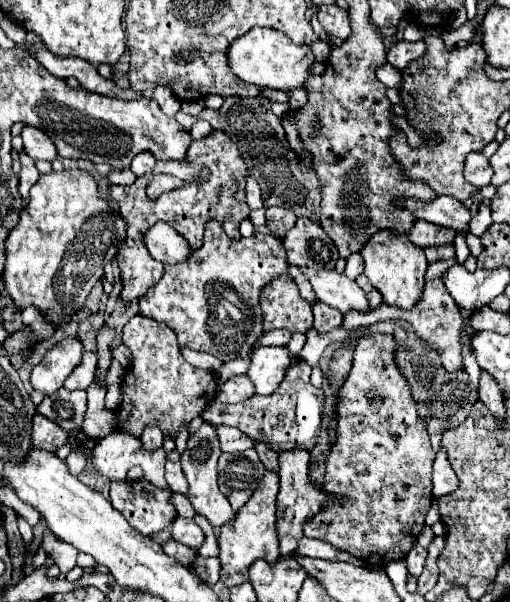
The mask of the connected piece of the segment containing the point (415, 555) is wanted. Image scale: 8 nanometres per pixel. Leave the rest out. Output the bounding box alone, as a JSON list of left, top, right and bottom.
[405,544,427,577]

